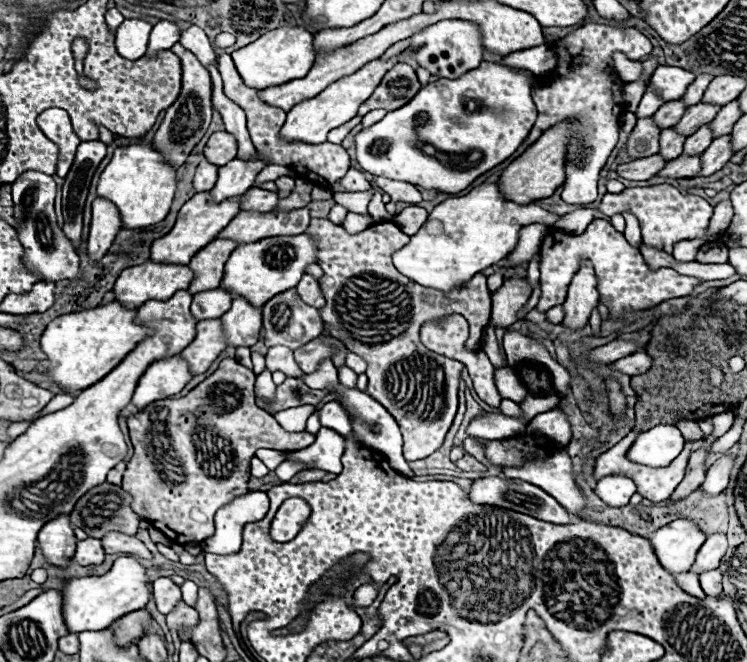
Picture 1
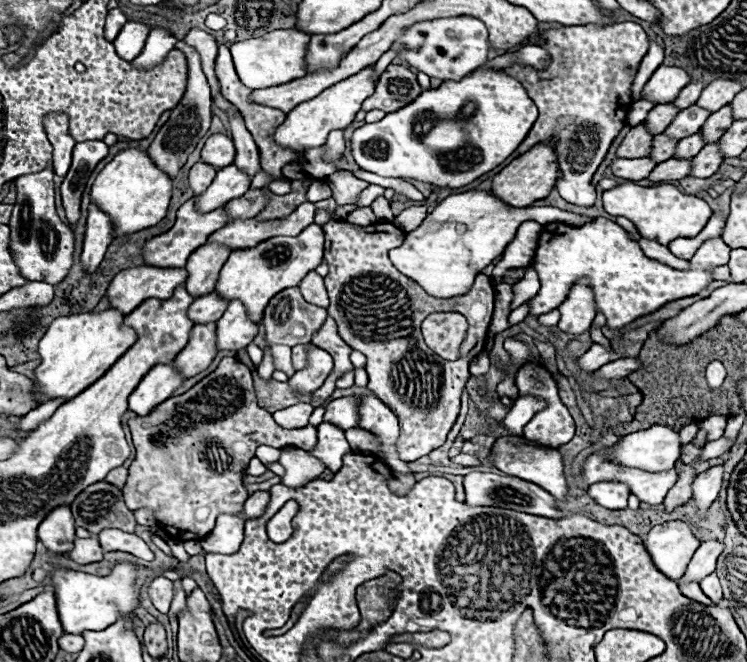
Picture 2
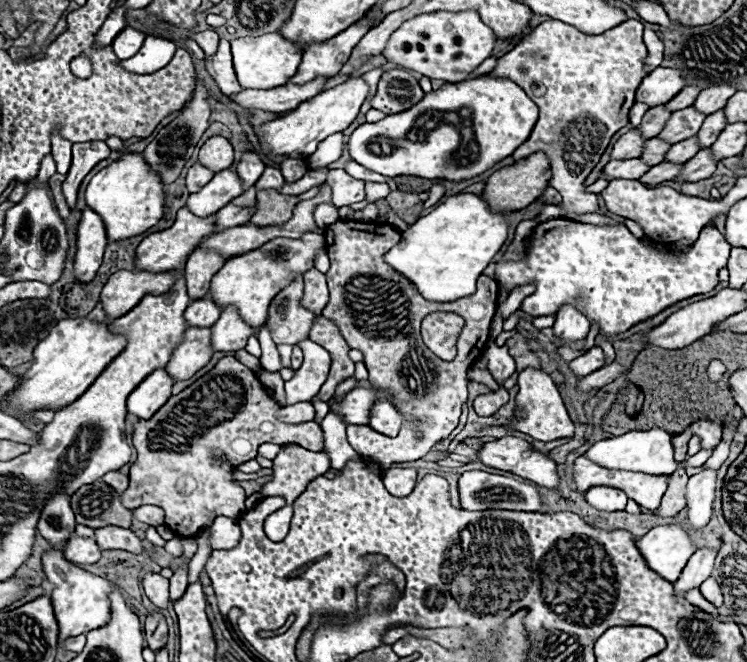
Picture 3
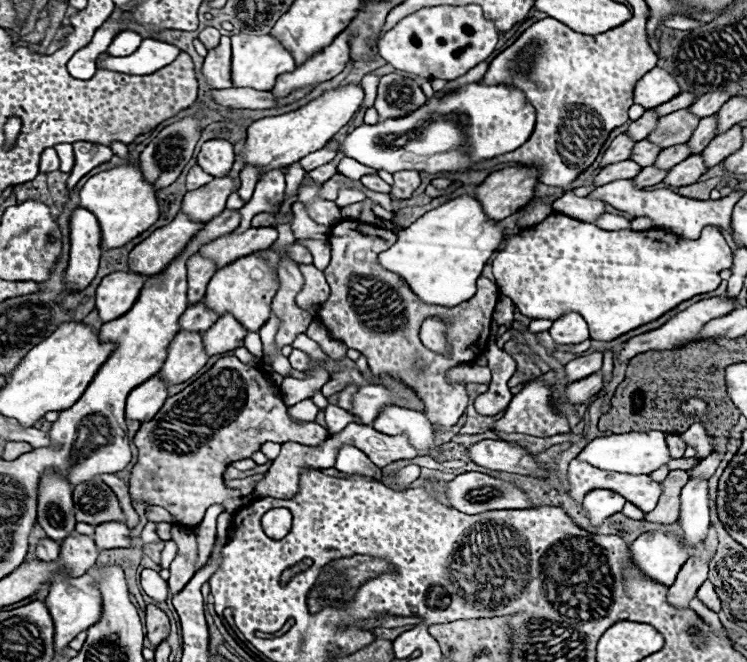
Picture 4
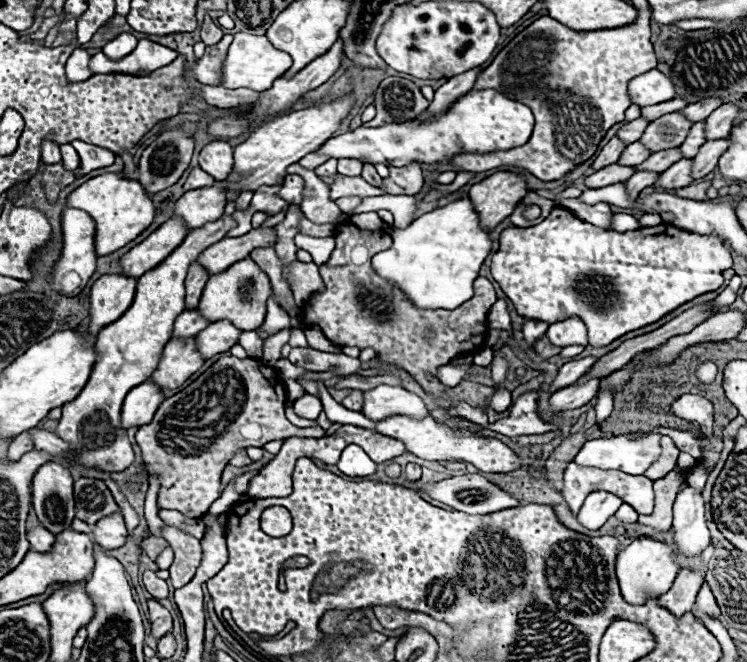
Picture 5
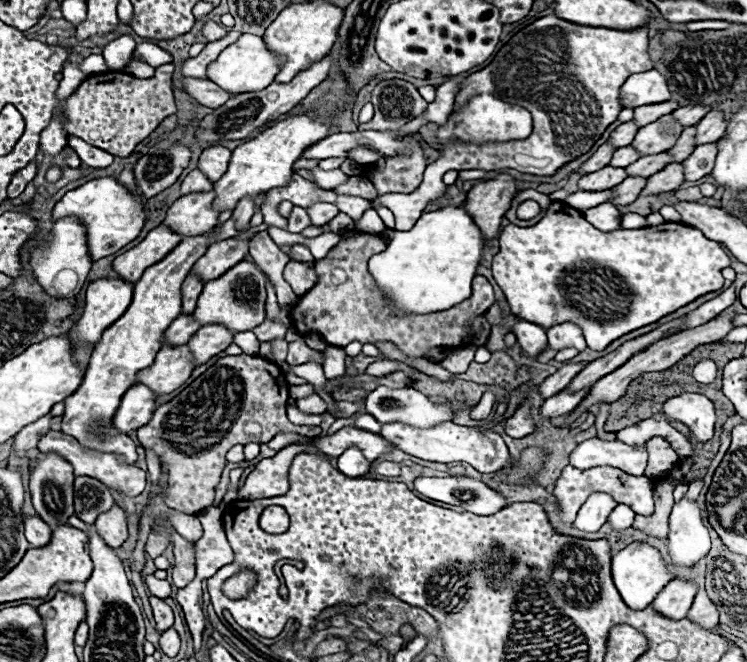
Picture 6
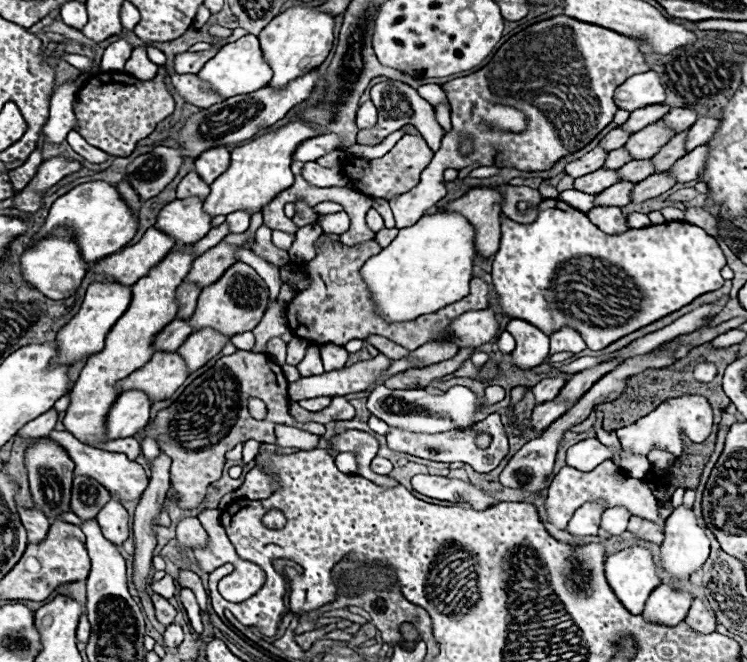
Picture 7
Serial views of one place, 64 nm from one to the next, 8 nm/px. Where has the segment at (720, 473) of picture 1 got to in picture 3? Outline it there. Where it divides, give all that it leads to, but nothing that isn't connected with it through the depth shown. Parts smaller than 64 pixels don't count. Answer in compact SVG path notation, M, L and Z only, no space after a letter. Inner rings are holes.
M702 470L700 474L690 476L686 484L686 508L692 530L702 530L710 522L714 486L716 486L714 470Z

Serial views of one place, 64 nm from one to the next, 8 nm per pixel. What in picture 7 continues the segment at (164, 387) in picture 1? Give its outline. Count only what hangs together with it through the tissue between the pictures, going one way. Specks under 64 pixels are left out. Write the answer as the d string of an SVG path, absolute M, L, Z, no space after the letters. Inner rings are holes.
M140 390L122 392L108 412L106 436L112 440L134 436L146 428L148 420L150 420L148 396Z

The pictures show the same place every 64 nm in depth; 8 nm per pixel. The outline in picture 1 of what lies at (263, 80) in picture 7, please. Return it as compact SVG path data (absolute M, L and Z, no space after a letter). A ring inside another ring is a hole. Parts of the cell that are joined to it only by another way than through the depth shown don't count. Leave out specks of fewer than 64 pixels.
M276 28L260 36L258 40L238 48L232 52L232 60L238 68L240 78L246 86L264 90L270 86L280 86L298 78L304 78L314 64L314 48L312 48L312 34L306 28Z

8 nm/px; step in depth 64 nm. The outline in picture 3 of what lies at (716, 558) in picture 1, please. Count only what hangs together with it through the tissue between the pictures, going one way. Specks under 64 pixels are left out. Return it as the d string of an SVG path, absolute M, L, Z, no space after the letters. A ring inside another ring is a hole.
M702 548L702 550L696 550L696 552L692 554L692 558L690 558L688 564L684 566L678 582L674 582L674 592L676 592L676 596L686 596L688 590L698 588L706 578L710 578L716 552L718 552L718 550Z

